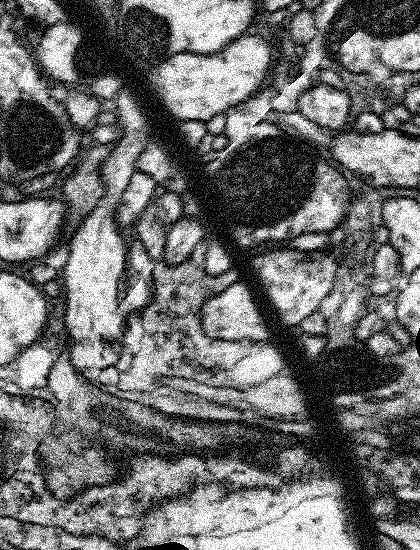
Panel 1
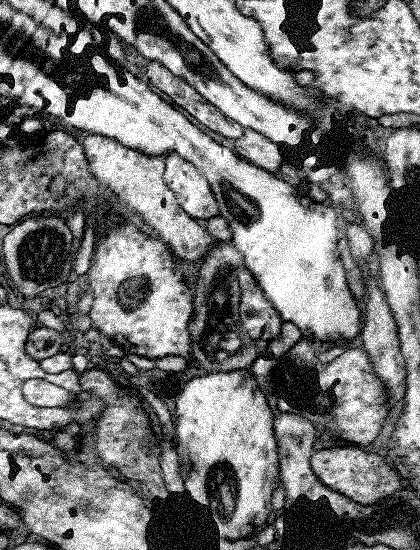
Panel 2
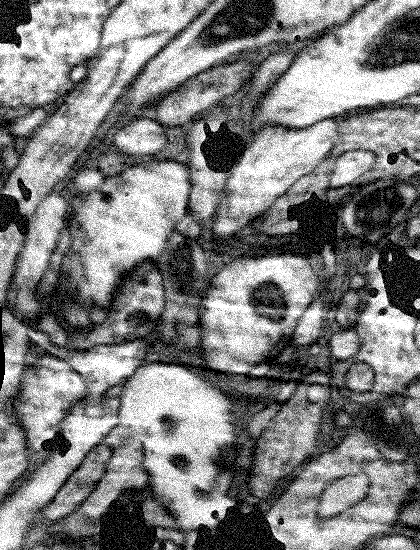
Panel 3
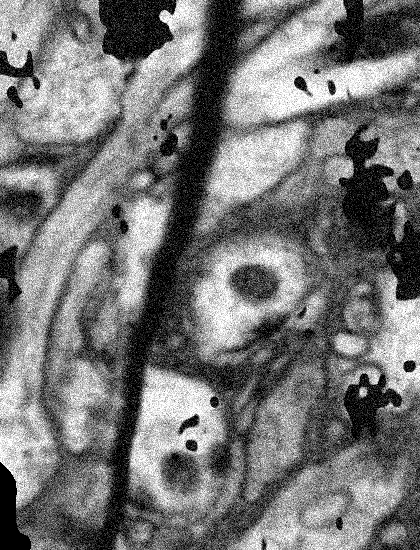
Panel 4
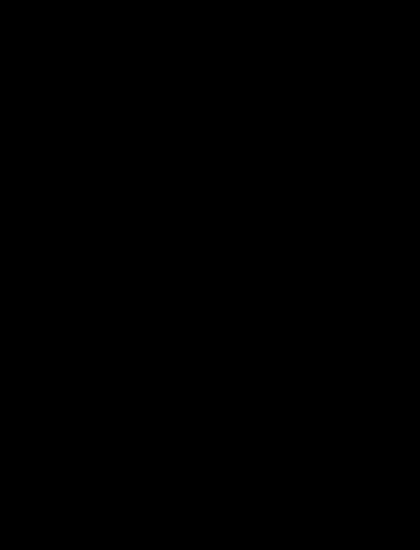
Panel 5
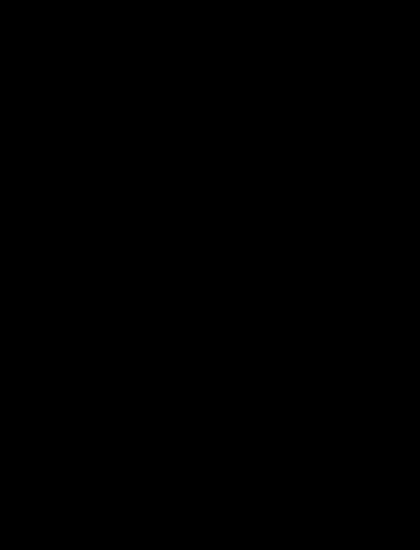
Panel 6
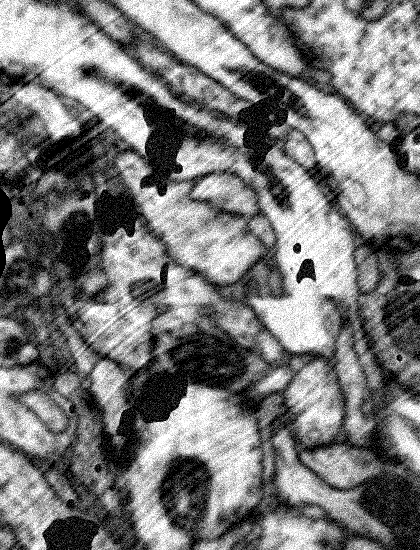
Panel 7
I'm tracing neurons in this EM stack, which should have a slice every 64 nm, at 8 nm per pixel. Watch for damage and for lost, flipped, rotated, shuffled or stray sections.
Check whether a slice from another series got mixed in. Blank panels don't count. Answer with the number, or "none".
1

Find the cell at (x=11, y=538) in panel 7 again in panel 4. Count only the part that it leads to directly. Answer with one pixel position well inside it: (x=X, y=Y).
(x=395, y=533)

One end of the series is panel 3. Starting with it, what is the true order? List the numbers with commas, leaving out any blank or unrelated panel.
3, 4, 2, 7

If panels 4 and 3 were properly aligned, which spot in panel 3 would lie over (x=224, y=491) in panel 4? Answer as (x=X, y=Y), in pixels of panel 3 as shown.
(x=229, y=486)

